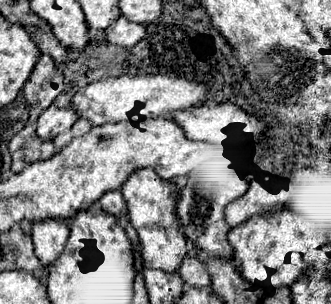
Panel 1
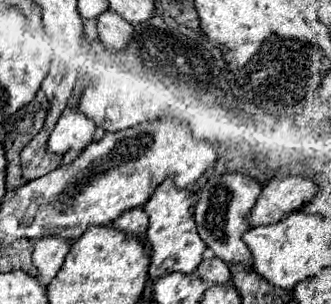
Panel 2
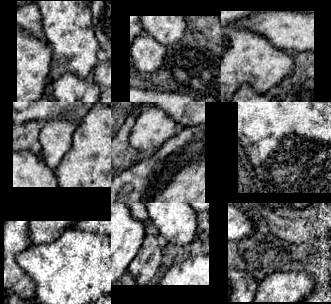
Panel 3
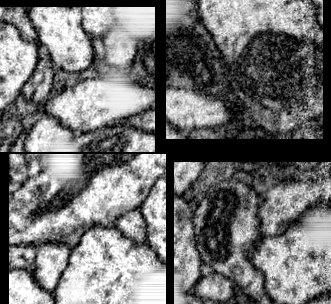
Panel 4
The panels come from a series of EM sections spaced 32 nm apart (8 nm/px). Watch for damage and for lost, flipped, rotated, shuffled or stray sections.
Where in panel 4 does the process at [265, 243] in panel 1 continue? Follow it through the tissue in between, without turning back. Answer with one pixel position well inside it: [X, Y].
[304, 263]

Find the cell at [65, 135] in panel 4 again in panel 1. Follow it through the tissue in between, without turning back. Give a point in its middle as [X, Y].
[54, 121]

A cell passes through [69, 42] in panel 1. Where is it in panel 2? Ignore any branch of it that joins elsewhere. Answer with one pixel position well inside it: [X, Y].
[59, 5]

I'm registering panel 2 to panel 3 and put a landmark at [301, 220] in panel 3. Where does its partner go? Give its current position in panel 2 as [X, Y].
[288, 120]

